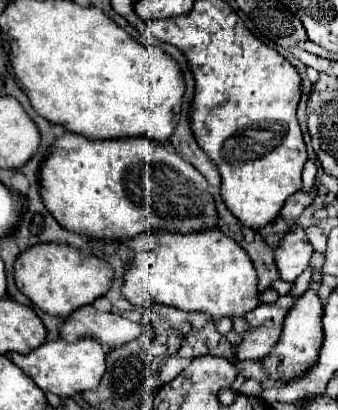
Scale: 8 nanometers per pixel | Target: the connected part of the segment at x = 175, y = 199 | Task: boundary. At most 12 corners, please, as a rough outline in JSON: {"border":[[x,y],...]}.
{"border":[[57,138],[41,200],[127,240],[217,226],[207,182],[149,138]]}

